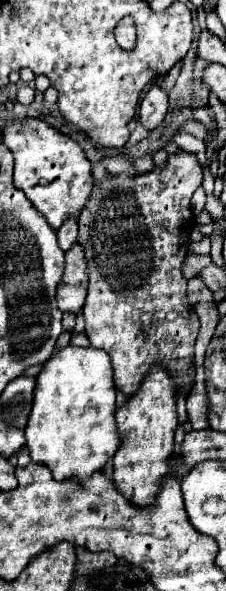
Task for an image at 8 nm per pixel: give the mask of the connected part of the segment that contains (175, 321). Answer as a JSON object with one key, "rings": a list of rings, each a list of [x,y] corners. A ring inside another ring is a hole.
{"rings":[[[192,153],[170,155],[166,167],[156,167],[152,173],[128,177],[128,175],[106,175],[94,183],[92,197],[86,209],[78,217],[78,243],[86,251],[88,259],[88,297],[82,309],[86,319],[86,335],[90,345],[104,349],[114,367],[114,381],[118,391],[134,395],[152,365],[164,367],[180,393],[188,395],[192,381],[188,369],[194,361],[194,343],[198,337],[200,321],[196,311],[186,301],[186,279],[182,277],[182,263],[188,255],[192,209],[190,197],[202,185],[202,169]]]}

